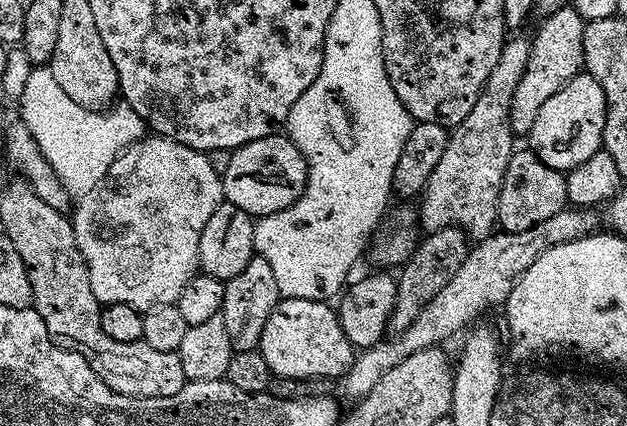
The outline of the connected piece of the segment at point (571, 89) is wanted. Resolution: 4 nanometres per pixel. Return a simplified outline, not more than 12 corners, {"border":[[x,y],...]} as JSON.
{"border":[[571,77],[539,108],[528,146],[567,173],[602,150],[603,85]]}

